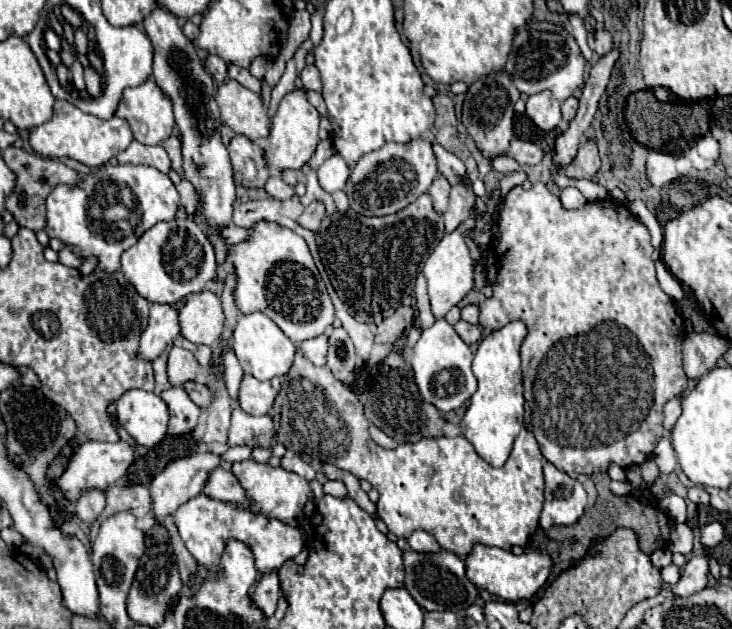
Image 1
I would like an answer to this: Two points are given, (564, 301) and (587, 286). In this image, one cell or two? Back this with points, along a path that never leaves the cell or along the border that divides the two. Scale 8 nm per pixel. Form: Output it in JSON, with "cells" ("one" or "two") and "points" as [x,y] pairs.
{"cells":"one","points":[[584,303]]}

